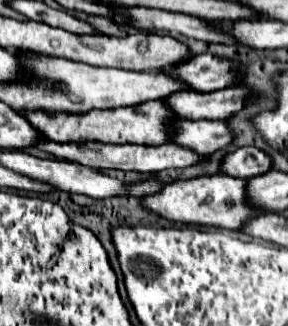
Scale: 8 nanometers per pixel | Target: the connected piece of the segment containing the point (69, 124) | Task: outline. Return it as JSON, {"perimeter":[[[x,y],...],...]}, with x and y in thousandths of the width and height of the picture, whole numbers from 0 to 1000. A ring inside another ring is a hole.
{"perimeter":[[[552,310],[483,316],[469,328],[413,334],[316,334],[302,347],[226,340],[73,340],[73,353],[177,433],[358,433],[358,439],[483,439],[483,445],[566,445],[587,433],[580,371],[608,365],[587,328]]]}

